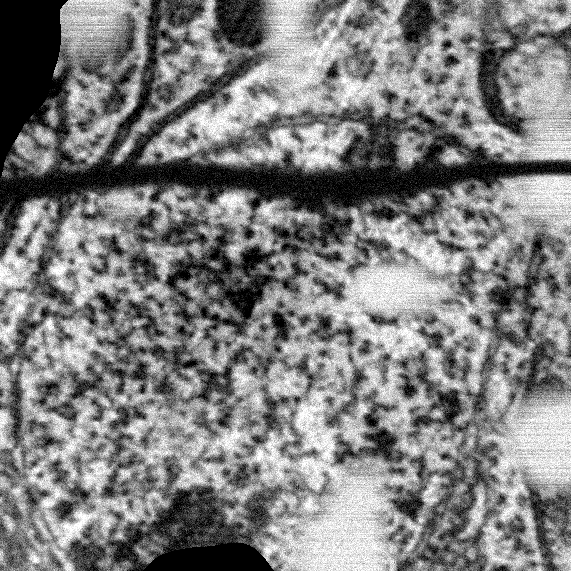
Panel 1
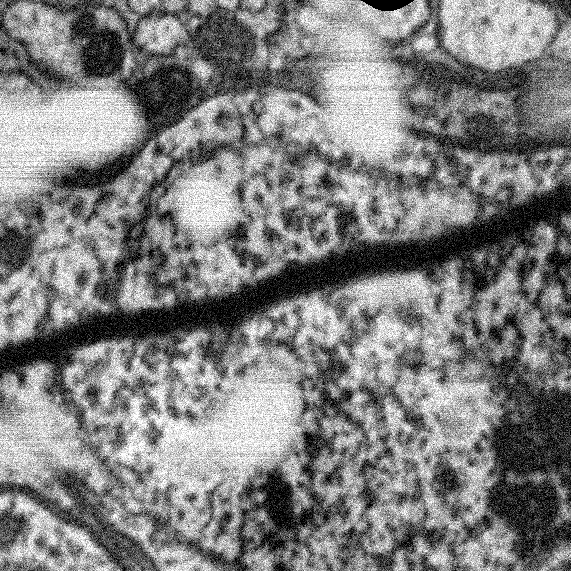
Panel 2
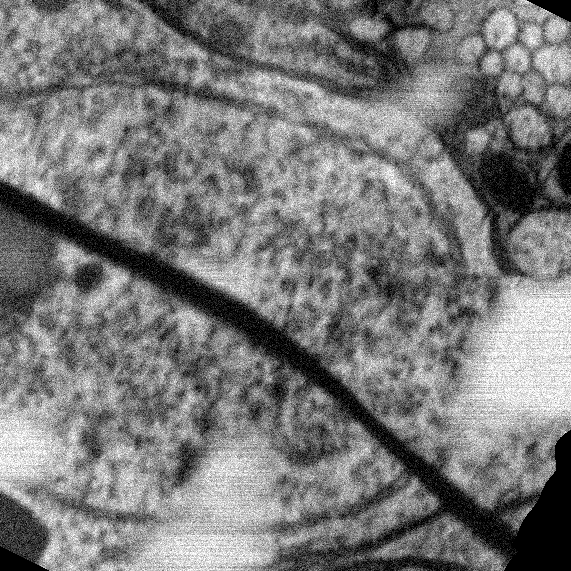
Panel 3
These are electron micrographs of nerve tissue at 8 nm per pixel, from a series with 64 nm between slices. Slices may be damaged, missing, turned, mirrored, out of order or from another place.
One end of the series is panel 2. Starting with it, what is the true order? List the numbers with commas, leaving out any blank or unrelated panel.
2, 3, 1

